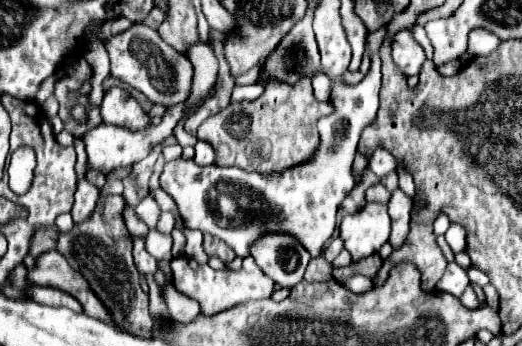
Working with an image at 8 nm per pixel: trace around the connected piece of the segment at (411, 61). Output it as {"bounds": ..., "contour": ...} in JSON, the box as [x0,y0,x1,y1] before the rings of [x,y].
{"bounds":[392,30,426,76],"contour":[[[408,30],[396,32],[392,36],[392,58],[404,76],[418,74],[422,68],[422,62],[426,60],[422,46],[410,36]]]}

